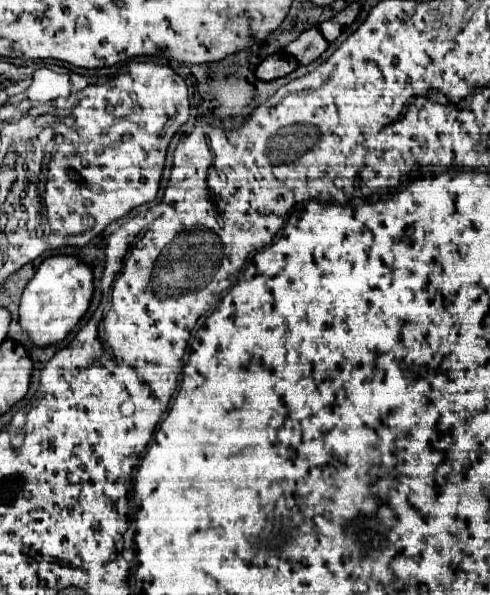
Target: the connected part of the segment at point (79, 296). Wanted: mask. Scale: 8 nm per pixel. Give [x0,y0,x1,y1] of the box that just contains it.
[18,256,92,348]

